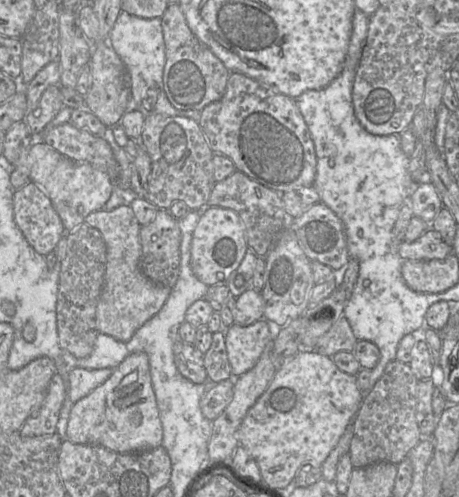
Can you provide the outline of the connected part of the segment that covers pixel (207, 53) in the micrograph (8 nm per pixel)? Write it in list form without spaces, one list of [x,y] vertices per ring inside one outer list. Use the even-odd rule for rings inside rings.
[[[178,3],[169,4],[161,17],[166,61],[163,85],[170,104],[177,110],[199,110],[222,98],[230,71],[189,28]]]

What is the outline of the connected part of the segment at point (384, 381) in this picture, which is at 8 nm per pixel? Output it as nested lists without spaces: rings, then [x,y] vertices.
[[[397,359],[390,362],[382,377],[364,398],[356,415],[349,455],[353,468],[364,468],[379,462],[396,466],[421,440],[416,420],[417,383],[410,365]]]

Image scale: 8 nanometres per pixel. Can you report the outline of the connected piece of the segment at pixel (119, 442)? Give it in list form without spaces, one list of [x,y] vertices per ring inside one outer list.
[[[130,353],[103,384],[73,403],[66,439],[75,444],[100,445],[118,453],[141,452],[162,445],[162,424],[146,353]]]

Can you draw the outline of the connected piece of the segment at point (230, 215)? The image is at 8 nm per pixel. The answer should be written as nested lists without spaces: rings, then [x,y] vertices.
[[[206,206],[192,235],[191,270],[207,286],[225,285],[227,278],[243,260],[247,248],[245,225],[236,212],[229,208]]]

